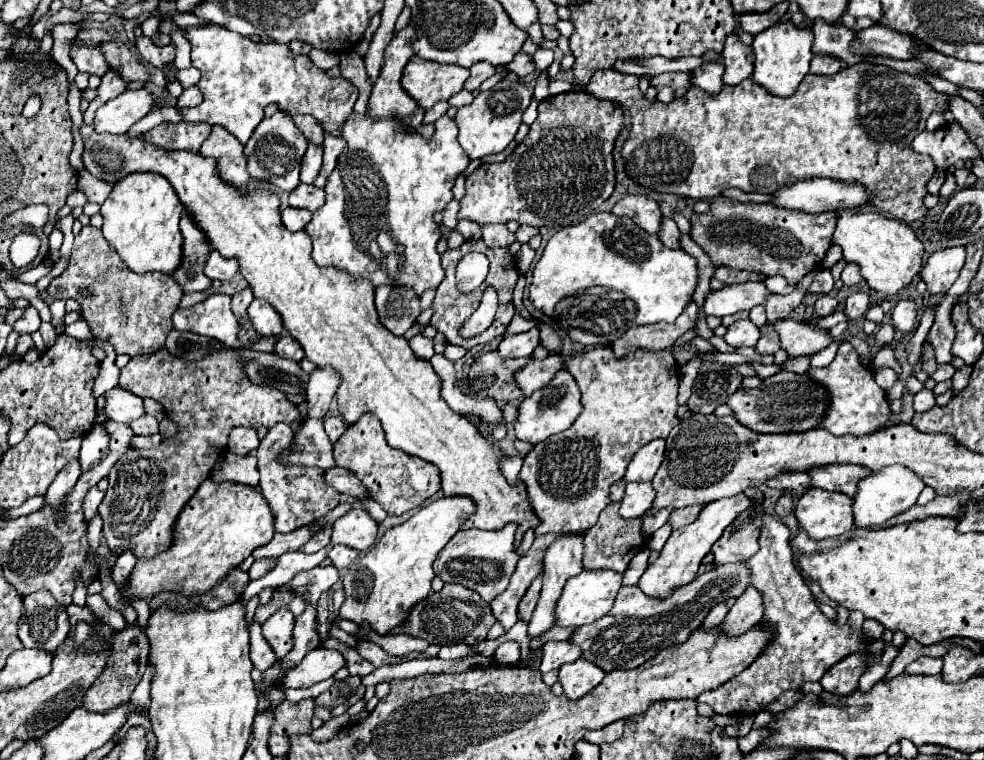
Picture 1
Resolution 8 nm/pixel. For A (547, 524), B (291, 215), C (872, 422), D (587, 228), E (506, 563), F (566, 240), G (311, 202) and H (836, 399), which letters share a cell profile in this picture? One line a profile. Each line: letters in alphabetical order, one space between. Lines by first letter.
A
B
C H
D F
E
G

